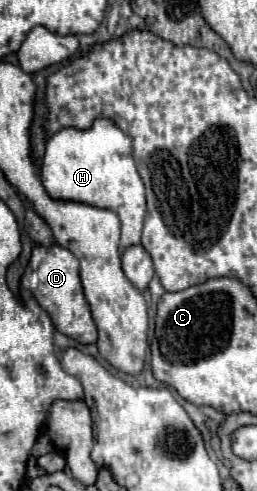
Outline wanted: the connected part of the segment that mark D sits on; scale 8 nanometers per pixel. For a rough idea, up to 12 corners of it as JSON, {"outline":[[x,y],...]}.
{"outline":[[34,246],[22,286],[58,332],[96,342],[78,260]]}

